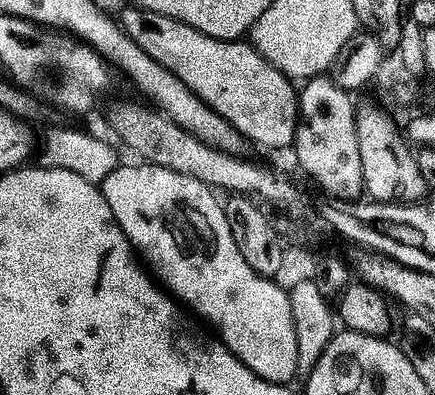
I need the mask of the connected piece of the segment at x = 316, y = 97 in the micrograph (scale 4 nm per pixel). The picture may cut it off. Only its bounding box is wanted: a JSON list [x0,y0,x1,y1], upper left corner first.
[294,77,364,200]

